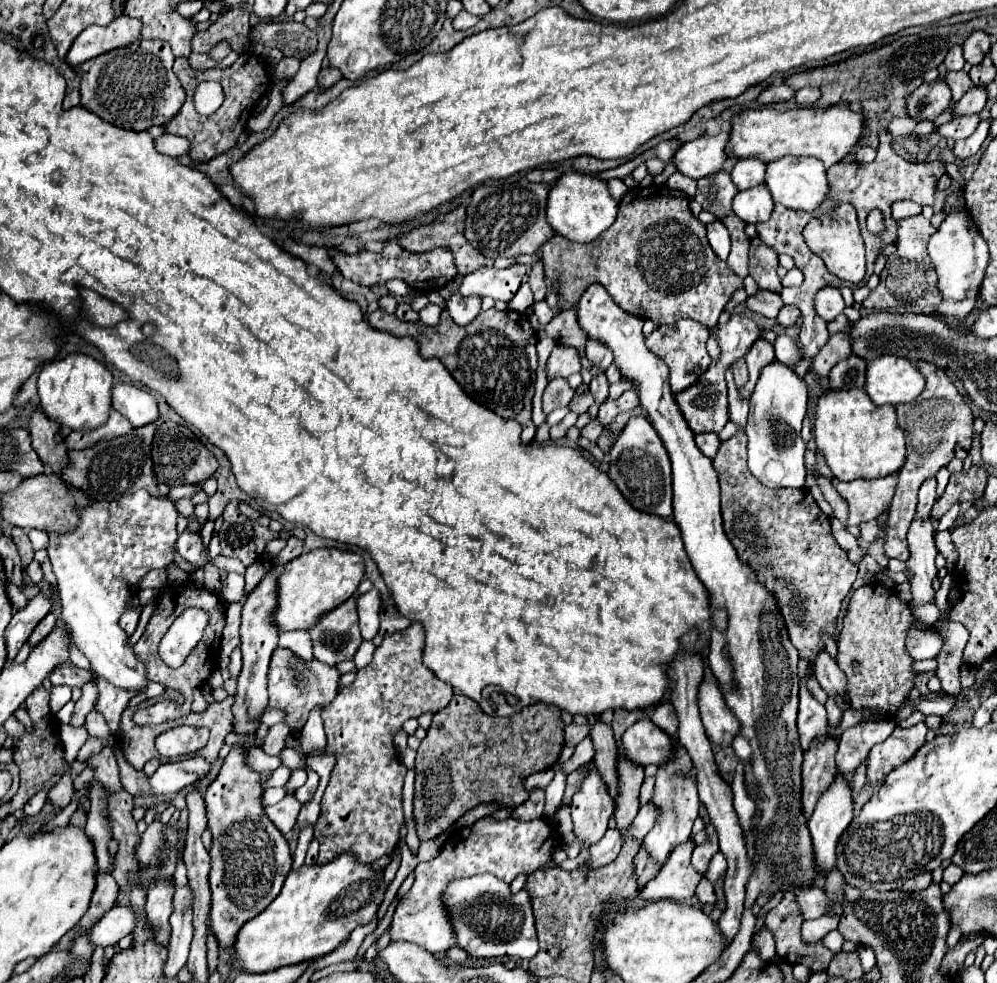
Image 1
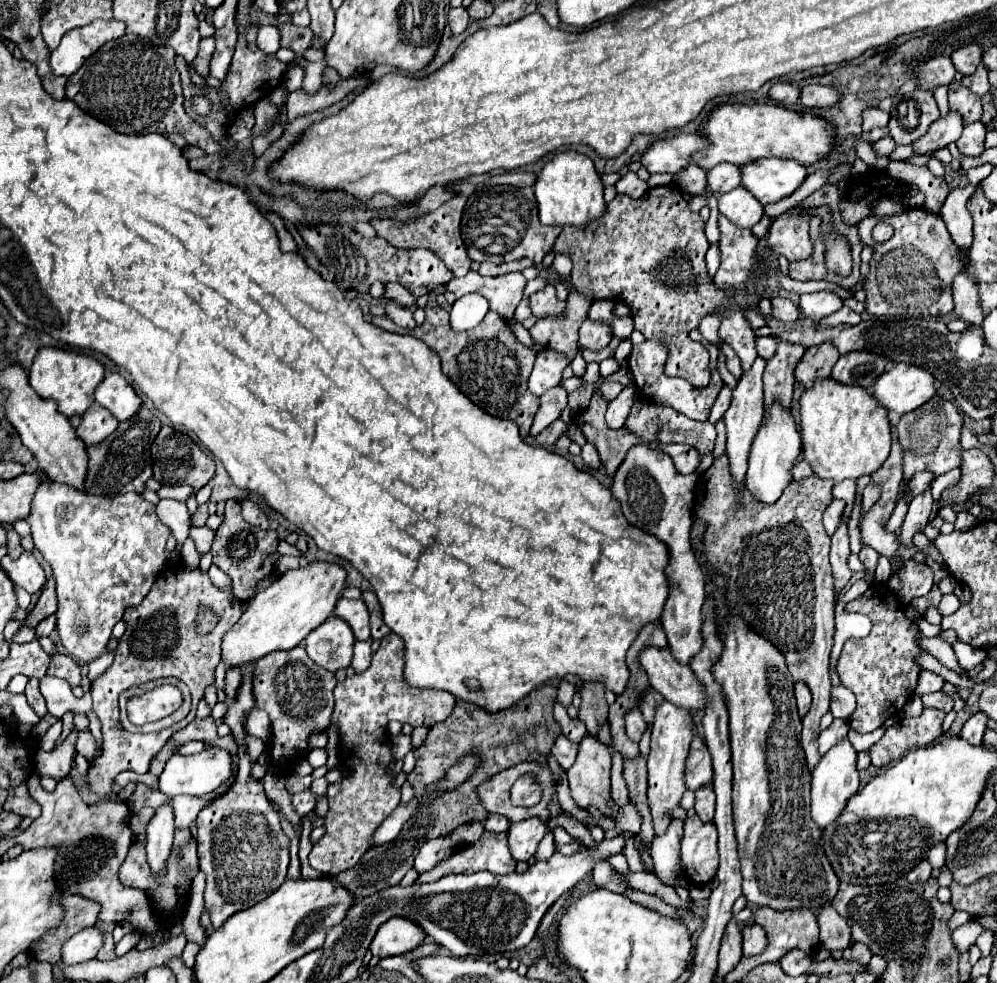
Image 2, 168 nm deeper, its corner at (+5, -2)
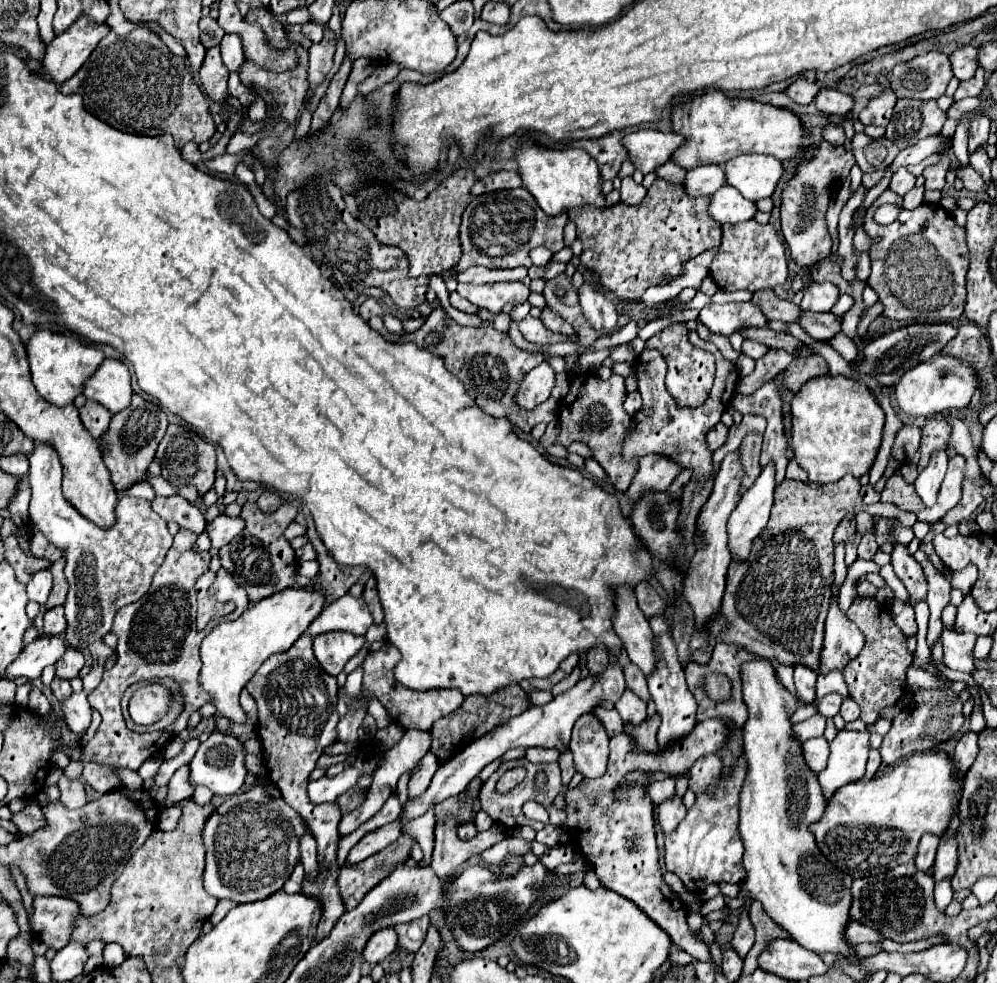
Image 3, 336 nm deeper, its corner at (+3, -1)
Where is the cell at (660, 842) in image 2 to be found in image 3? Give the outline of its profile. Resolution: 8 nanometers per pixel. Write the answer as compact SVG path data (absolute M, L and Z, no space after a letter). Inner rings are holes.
M676 795L658 807L658 821L664 835L670 835L670 831L674 831L684 817L686 817L686 807L682 799Z

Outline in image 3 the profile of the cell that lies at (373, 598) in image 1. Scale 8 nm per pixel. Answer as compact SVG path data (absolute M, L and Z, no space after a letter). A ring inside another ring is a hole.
M344 595L338 601L326 605L322 615L318 615L318 619L314 619L314 623L308 627L308 633L312 637L326 631L348 631L354 635L366 635L372 623L374 621L364 599Z

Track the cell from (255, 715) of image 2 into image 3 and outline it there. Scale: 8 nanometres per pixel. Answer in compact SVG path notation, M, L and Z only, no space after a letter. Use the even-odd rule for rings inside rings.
M290 587L252 603L236 621L224 621L214 627L208 637L204 637L200 647L200 683L212 695L212 703L216 703L218 713L232 719L234 723L246 723L248 715L238 703L242 687L252 679L252 675L272 653L288 651L296 643L296 639L310 627L310 623L322 613L324 605L326 595L322 591L314 587Z

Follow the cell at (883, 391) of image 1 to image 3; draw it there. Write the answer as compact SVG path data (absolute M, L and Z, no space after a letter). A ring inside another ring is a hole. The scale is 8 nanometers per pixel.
M936 355L934 359L924 361L920 365L916 365L914 369L906 371L902 375L902 379L894 385L894 395L896 395L898 407L906 415L932 417L932 415L942 413L942 411L966 407L970 403L972 395L976 393L976 389L978 389L976 375L966 363L952 359L948 355Z

